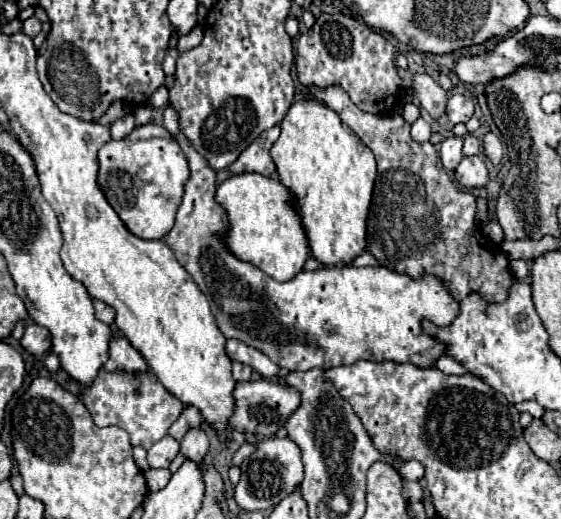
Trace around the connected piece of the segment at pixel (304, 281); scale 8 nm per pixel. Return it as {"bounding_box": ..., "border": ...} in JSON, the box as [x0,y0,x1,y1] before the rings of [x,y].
{"bounding_box":[162,105,458,371],"border":[[[172,105],[164,109],[162,125],[170,131],[170,135],[180,143],[188,165],[190,165],[190,179],[186,183],[186,193],[182,205],[176,215],[176,225],[166,235],[166,243],[174,251],[178,263],[192,275],[194,283],[200,291],[208,297],[212,315],[218,323],[218,329],[226,339],[240,339],[250,347],[260,349],[266,353],[278,367],[288,371],[308,371],[314,367],[330,369],[340,365],[352,365],[358,359],[368,361],[398,361],[398,363],[414,363],[418,367],[434,367],[434,359],[440,357],[446,347],[426,335],[422,331],[420,321],[428,319],[440,327],[446,327],[458,315],[458,303],[452,295],[444,289],[442,281],[424,275],[420,279],[412,279],[408,275],[396,273],[388,267],[354,267],[354,265],[338,265],[338,267],[322,267],[316,271],[300,271],[294,279],[280,283],[260,271],[256,265],[236,259],[226,243],[224,237],[228,233],[228,215],[224,207],[220,207],[214,199],[218,179],[216,171],[208,167],[208,161],[184,139],[184,133],[178,125],[178,115],[172,111]]]}

